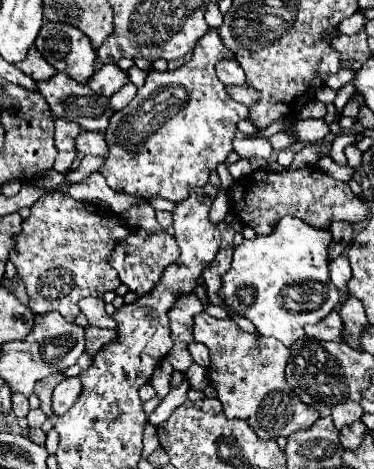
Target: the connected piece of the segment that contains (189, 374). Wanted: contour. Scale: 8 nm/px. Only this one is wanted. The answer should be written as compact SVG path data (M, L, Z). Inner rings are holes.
M196 363L190 365L190 369L186 371L186 379L190 383L190 389L194 389L194 391L204 391L206 385L210 383L208 375L206 375L206 369L200 367L200 365L196 365Z

